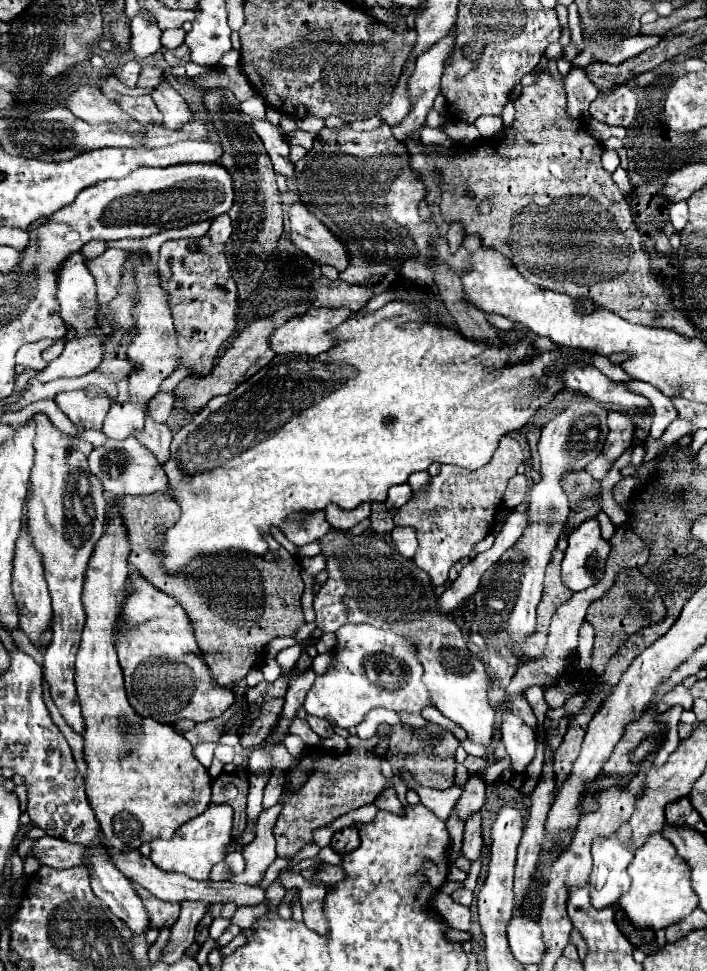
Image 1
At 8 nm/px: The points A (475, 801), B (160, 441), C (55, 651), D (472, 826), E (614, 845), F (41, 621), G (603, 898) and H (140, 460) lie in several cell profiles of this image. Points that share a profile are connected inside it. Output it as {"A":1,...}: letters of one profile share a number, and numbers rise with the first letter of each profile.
{"A":1,"B":2,"C":3,"D":4,"E":5,"F":6,"G":5,"H":7}

